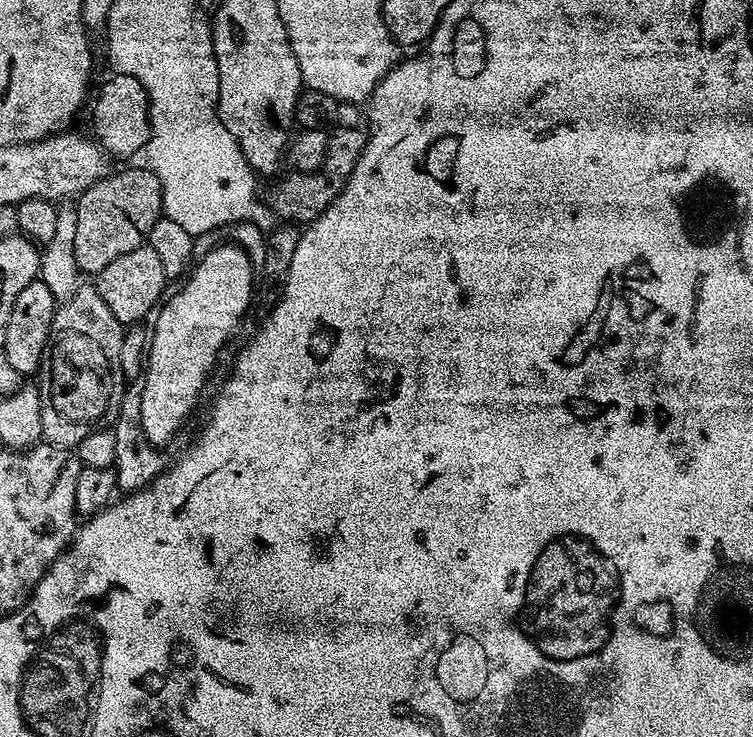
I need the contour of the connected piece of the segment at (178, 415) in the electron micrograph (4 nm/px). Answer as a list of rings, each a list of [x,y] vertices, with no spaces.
[[[222,244],[206,253],[202,260],[187,273],[184,285],[159,305],[157,324],[150,330],[150,343],[146,353],[146,367],[142,373],[145,389],[142,392],[142,430],[151,444],[163,446],[184,424],[184,419],[192,412],[208,371],[216,364],[224,343],[232,336],[232,331],[240,324],[254,300],[254,264],[238,246]]]

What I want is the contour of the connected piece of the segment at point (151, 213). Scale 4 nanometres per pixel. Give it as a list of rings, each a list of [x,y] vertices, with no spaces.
[[[141,166],[115,172],[81,192],[74,204],[78,218],[74,258],[78,258],[78,266],[84,274],[106,270],[114,258],[144,246],[154,222],[162,215],[162,186],[151,168]]]

